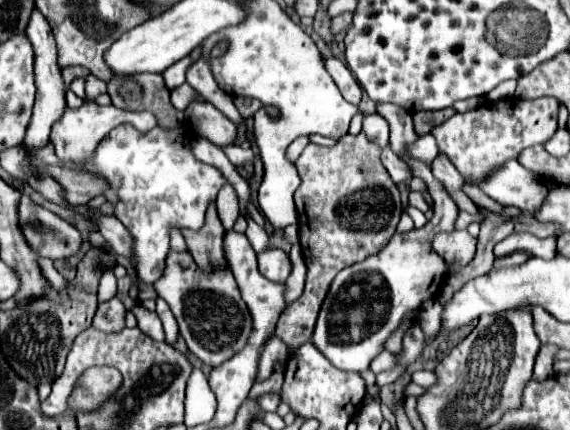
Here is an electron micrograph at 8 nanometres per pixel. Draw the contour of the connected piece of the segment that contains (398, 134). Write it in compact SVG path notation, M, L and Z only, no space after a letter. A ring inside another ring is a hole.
M377 103L377 113L383 115L391 125L391 149L409 165L413 177L423 179L427 191L435 199L435 215L423 229L413 229L405 235L393 235L385 249L375 255L369 255L365 261L345 267L331 283L331 291L327 293L321 313L315 325L313 343L315 345L331 345L331 347L317 347L337 369L345 371L367 371L371 361L385 349L385 341L397 331L407 317L407 313L415 313L421 309L423 299L433 299L443 277L447 275L447 265L443 257L439 257L431 249L431 239L437 231L453 231L453 223L457 217L457 205L451 195L445 191L443 183L433 175L431 165L415 159L409 155L409 145L413 145L419 137L413 131L413 121L409 111L401 111L401 107L393 107L387 103ZM367 295L367 309L365 321L361 325L361 339L353 339L349 333L351 325L351 311L365 301ZM337 345L337 347L333 347Z

